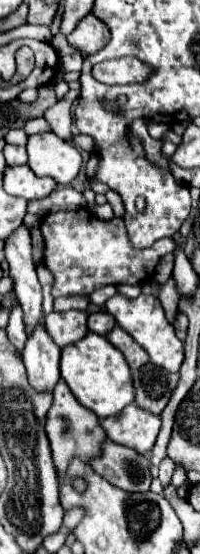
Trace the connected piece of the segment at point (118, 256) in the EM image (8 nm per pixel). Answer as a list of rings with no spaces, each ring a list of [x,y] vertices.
[[[87,209],[57,211],[41,219],[45,237],[45,265],[53,273],[53,297],[61,295],[91,295],[107,285],[141,283],[151,279],[157,261],[175,249],[173,239],[161,239],[147,249],[133,247],[123,219],[103,221]]]

